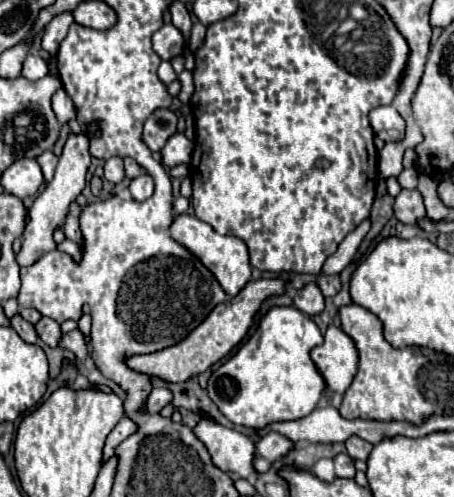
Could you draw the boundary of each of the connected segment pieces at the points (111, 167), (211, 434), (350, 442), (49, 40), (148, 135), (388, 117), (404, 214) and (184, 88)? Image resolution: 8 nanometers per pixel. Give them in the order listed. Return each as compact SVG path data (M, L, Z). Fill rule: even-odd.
M109 158L105 162L105 180L117 184L125 178L125 170L123 170L123 160L121 158Z
M201 420L193 432L205 444L213 464L231 480L247 478L253 472L253 440L249 436L209 420Z
M357 436L347 438L345 446L347 446L347 454L349 454L353 460L367 460L367 456L369 456L369 452L371 452L371 448L373 448L369 442L365 442L365 440L357 438Z
M65 12L65 14L53 18L53 20L45 26L45 30L43 30L43 40L41 40L43 50L47 50L49 54L55 54L55 52L59 50L59 44L61 44L63 38L67 36L71 24L73 24L71 12Z
M155 110L143 126L143 142L151 152L157 152L163 148L167 138L177 132L177 114L171 110Z
M379 106L369 112L375 136L385 142L401 142L405 138L405 122L391 106Z
M401 190L393 204L395 218L407 226L417 226L419 220L427 220L425 202L419 190Z
M184 69L183 72L178 75L177 80L181 84L181 90L178 94L178 98L183 104L189 104L194 92L192 72Z

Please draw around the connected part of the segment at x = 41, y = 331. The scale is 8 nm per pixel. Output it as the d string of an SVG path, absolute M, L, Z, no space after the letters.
M41 318L37 324L35 324L35 332L37 336L51 348L57 346L59 338L61 338L61 330L59 330L59 324L51 318Z

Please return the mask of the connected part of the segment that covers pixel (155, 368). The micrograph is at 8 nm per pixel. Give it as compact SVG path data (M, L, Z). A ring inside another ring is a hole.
M251 280L245 284L245 288L233 296L227 302L217 304L211 314L181 342L177 342L175 346L163 348L159 352L151 352L151 354L135 354L129 356L125 360L125 364L141 374L147 376L157 376L165 382L185 382L201 372L205 372L211 364L215 364L217 360L221 360L223 356L227 356L231 352L233 346L237 346L241 342L241 338L247 334L255 312L259 310L261 302L271 296L271 294L283 294L285 290L285 282L283 280Z

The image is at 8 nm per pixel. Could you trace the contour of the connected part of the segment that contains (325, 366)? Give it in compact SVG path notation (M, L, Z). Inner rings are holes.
M329 326L325 342L311 350L311 360L325 380L325 396L343 394L357 372L357 348L353 340L337 326Z

